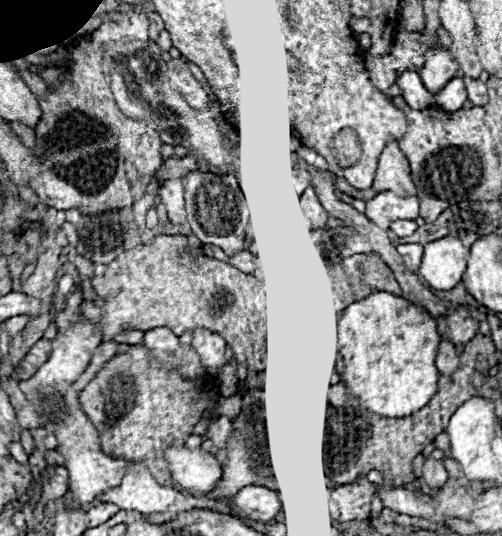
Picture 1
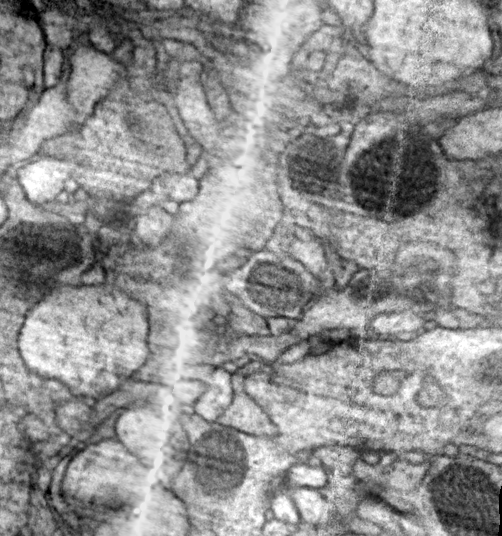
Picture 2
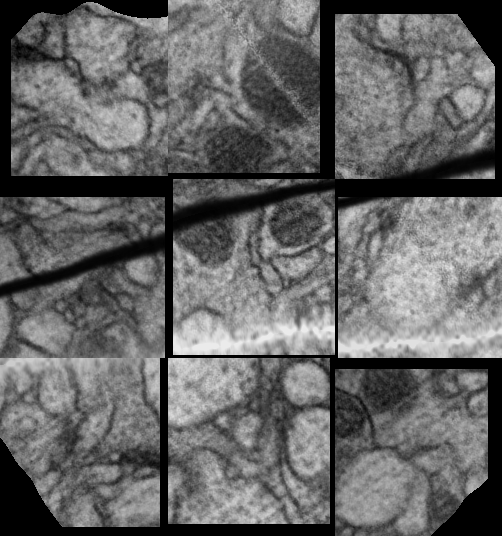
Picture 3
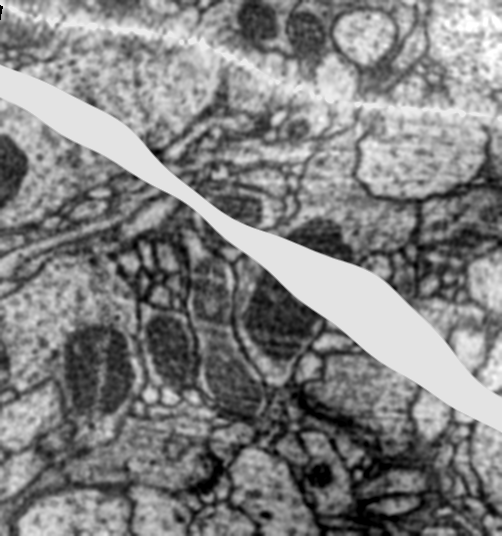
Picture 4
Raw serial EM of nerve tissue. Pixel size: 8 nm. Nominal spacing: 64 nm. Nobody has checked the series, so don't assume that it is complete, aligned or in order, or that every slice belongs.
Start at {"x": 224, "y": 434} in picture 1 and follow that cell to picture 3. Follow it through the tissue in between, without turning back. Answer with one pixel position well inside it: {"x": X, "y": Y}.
{"x": 94, "y": 313}

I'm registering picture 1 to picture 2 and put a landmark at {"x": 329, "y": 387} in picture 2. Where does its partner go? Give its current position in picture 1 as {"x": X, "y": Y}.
{"x": 324, "y": 110}

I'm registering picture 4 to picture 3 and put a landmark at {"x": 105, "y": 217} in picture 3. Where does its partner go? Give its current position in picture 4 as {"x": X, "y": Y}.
{"x": 309, "y": 420}

